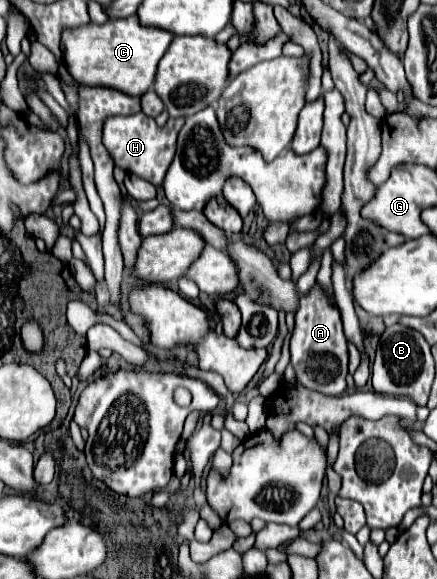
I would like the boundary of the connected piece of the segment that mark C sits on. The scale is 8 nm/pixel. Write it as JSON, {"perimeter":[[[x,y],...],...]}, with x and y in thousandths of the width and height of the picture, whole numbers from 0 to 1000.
{"perimeter":[[[293,28],[252,31],[233,45],[206,38],[197,48],[146,52],[142,90],[146,111],[174,142],[247,149],[297,166],[325,166],[325,159],[348,152],[362,104],[380,93],[394,69],[394,55],[380,55],[375,48],[334,48],[320,41],[316,28]]]}

